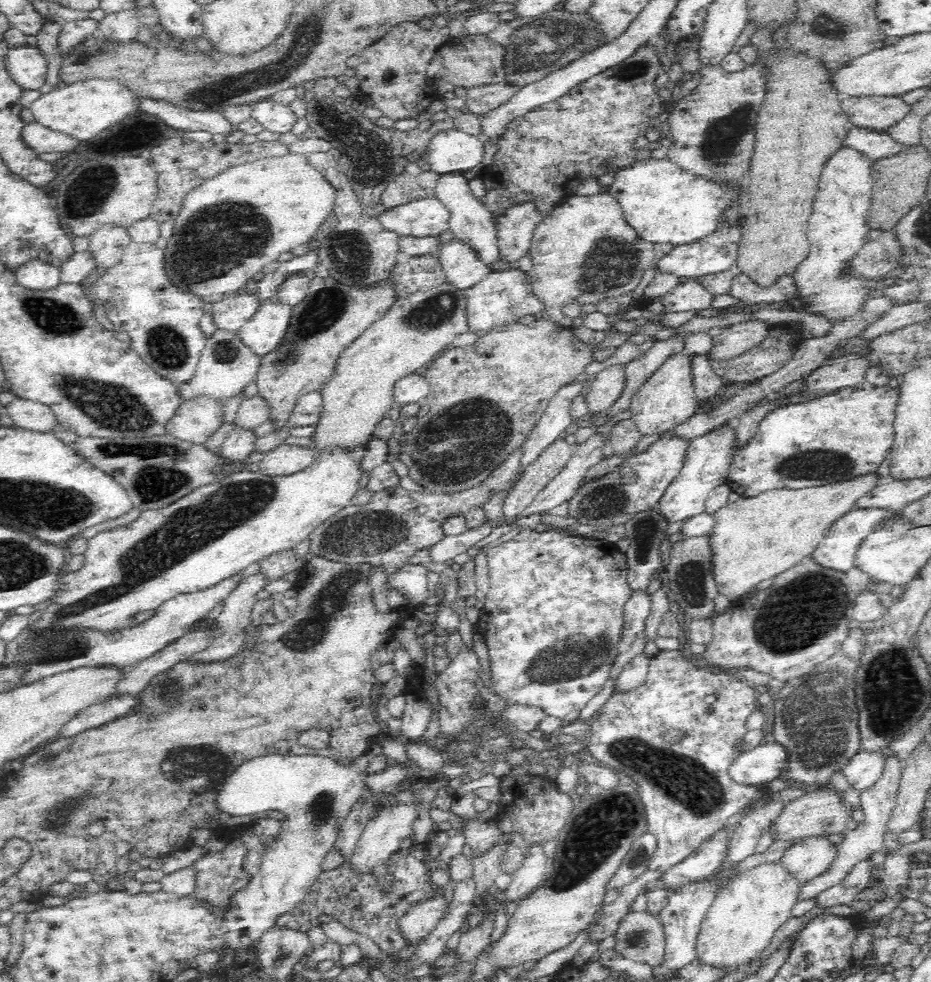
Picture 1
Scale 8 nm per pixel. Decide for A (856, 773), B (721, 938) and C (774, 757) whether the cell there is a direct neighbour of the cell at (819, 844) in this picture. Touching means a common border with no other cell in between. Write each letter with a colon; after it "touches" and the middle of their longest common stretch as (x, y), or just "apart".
A: apart
B: touches (790, 872)
C: apart

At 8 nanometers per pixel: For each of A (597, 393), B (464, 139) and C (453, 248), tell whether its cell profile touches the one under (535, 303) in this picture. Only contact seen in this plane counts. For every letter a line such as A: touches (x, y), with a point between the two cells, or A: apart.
A: apart
B: apart
C: touches (477, 281)

